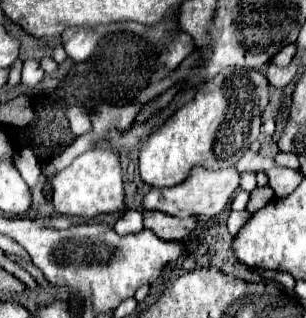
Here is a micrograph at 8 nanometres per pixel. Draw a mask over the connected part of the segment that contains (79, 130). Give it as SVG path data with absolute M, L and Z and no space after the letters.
M70 106L68 108L68 120L70 120L70 130L74 136L82 136L84 132L90 132L90 116L84 108L80 106Z

